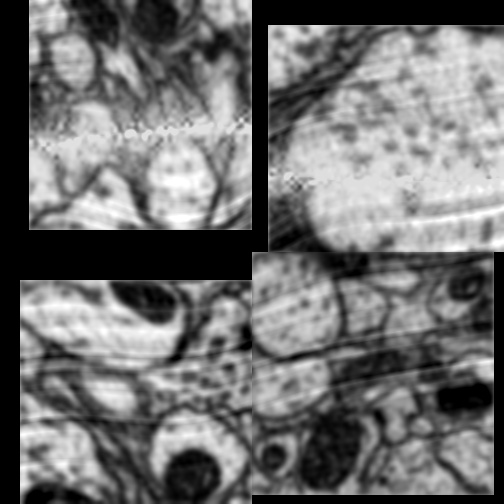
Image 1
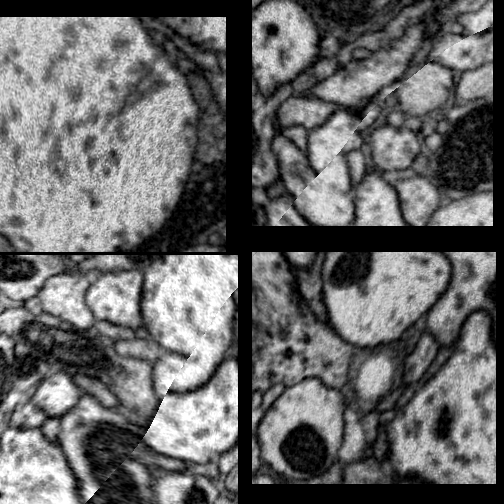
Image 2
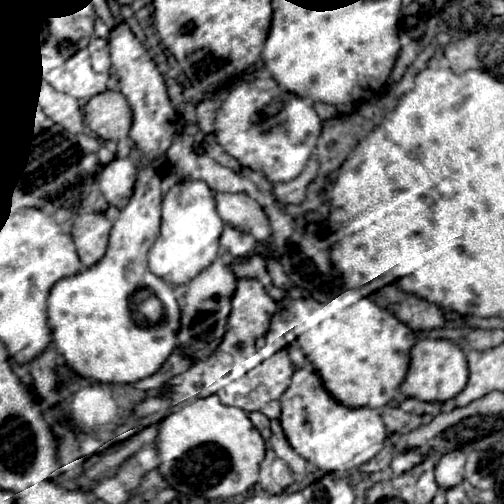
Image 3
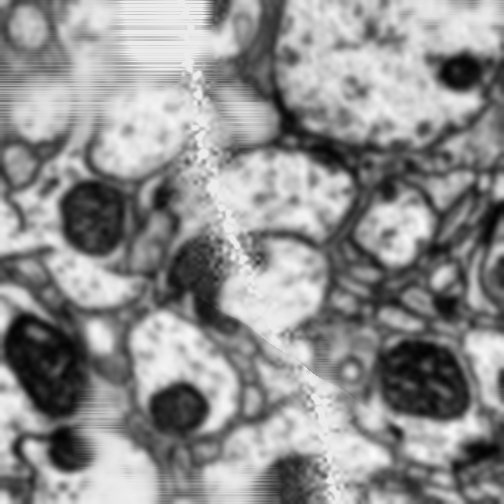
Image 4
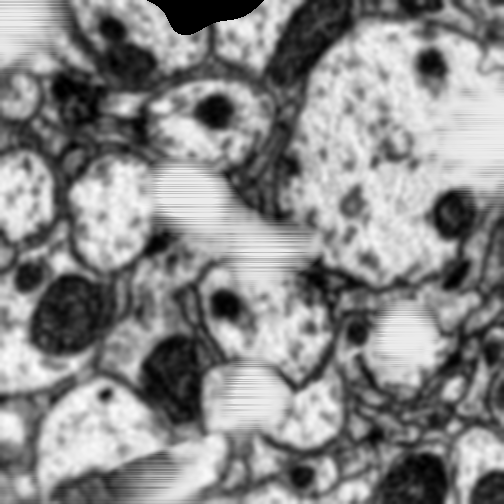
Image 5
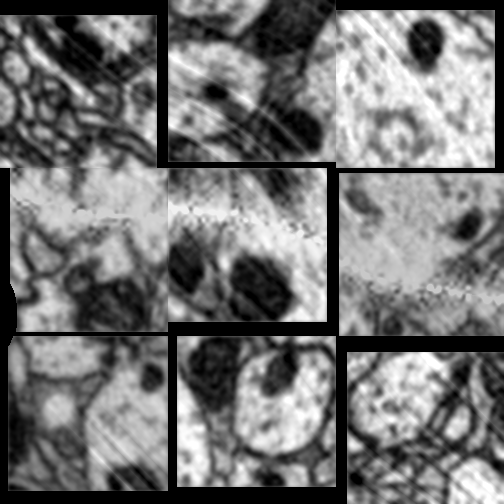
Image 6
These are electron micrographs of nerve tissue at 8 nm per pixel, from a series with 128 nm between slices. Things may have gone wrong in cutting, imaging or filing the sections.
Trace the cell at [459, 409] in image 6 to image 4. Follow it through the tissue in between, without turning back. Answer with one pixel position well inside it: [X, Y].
[446, 275]

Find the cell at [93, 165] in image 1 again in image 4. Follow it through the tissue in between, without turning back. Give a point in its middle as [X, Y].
[19, 161]

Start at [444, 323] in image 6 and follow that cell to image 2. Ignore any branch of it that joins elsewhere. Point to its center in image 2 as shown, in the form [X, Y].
[62, 298]

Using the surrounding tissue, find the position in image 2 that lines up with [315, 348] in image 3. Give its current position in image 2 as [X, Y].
[218, 330]

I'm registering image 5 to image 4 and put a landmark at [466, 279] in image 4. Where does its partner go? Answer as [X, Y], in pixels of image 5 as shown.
[469, 400]

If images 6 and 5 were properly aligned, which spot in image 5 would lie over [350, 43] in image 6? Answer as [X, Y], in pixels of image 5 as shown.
[345, 62]

